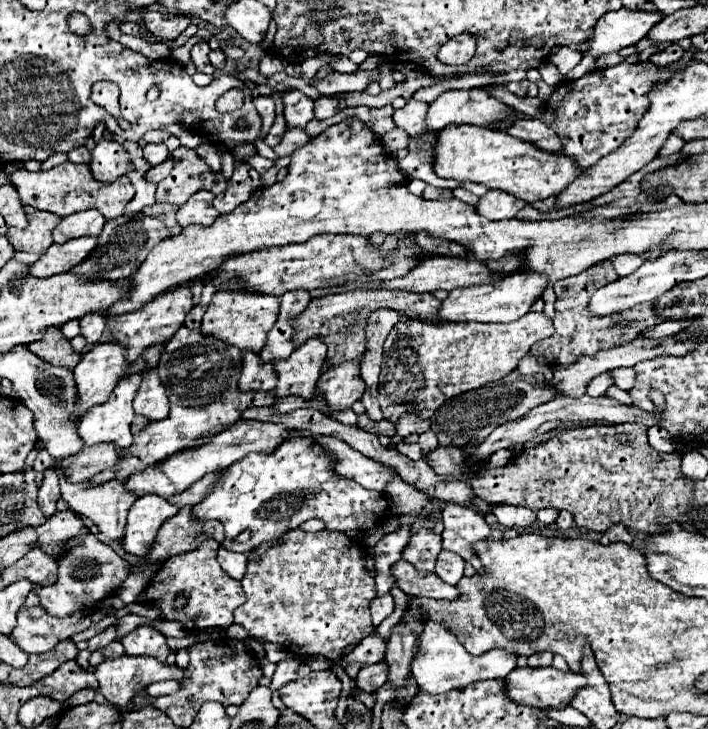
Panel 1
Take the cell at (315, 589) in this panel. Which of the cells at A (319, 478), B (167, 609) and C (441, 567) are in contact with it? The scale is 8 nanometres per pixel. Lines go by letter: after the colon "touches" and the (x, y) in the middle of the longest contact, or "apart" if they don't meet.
A: touches (286, 530)
B: touches (243, 602)
C: apart

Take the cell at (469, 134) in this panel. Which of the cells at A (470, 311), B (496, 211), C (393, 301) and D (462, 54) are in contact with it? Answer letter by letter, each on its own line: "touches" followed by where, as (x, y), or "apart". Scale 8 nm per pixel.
A: apart
B: touches (509, 193)
C: apart
D: apart

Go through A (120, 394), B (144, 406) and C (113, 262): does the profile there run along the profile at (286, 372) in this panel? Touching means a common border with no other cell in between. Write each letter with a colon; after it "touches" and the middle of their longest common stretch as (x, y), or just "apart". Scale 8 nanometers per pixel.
A: apart
B: apart
C: apart

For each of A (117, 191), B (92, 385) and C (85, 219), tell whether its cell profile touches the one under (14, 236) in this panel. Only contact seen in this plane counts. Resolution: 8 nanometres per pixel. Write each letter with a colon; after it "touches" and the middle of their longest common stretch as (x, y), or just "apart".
A: touches (43, 210)
B: apart
C: touches (52, 230)

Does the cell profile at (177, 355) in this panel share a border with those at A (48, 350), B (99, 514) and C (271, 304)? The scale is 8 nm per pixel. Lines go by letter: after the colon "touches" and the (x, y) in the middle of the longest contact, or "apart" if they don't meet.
A: apart
B: touches (105, 482)
C: touches (222, 340)

